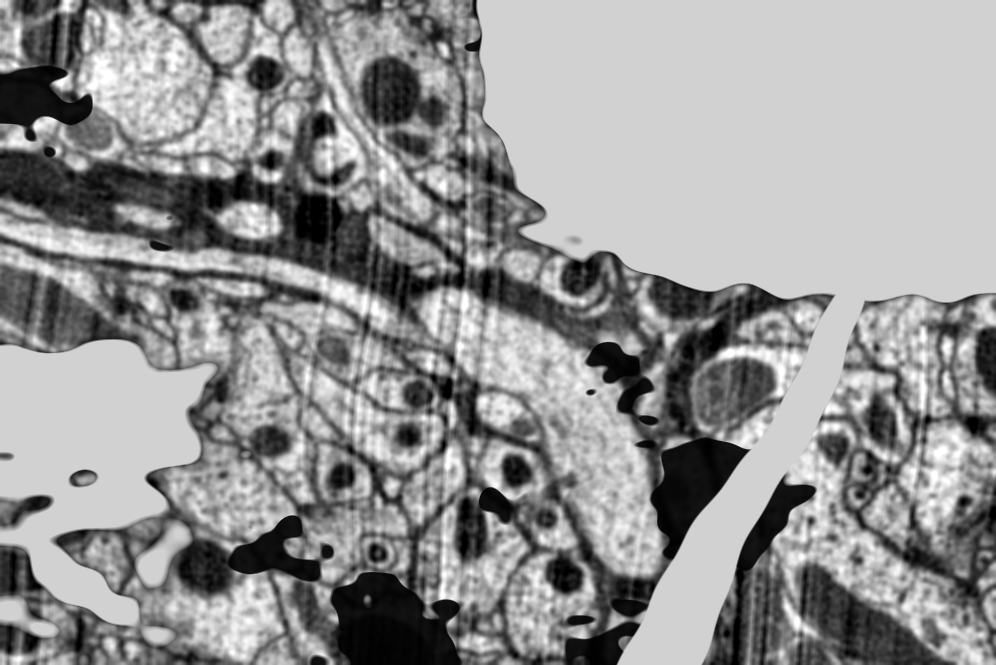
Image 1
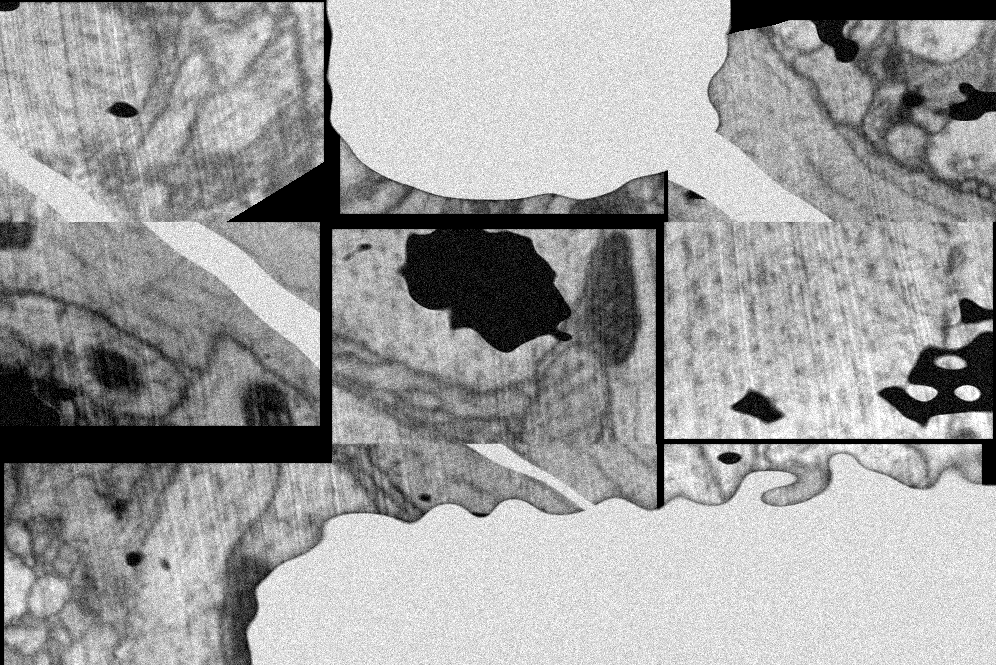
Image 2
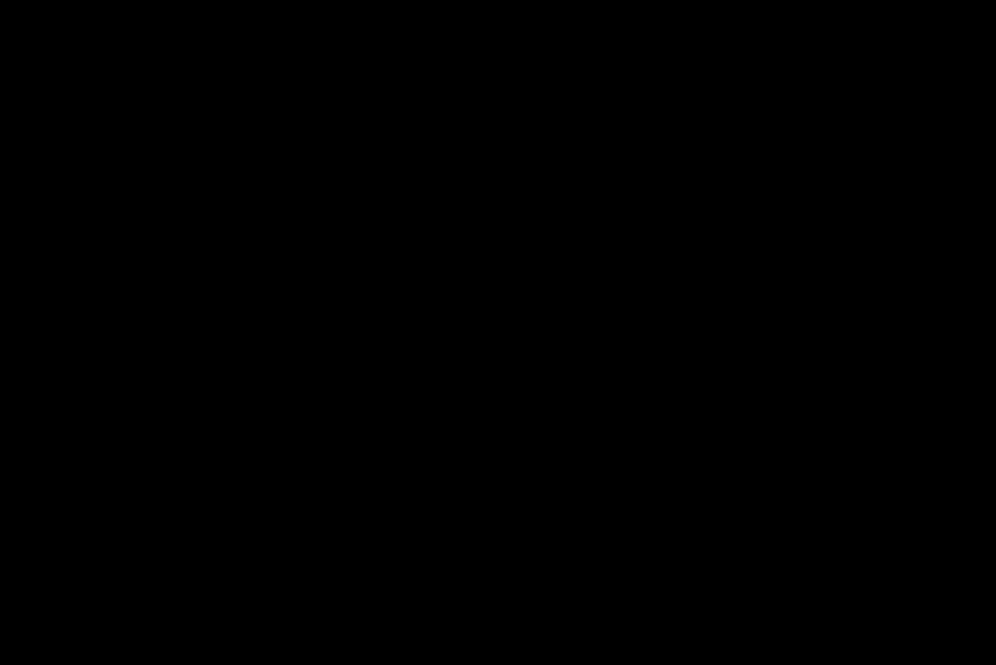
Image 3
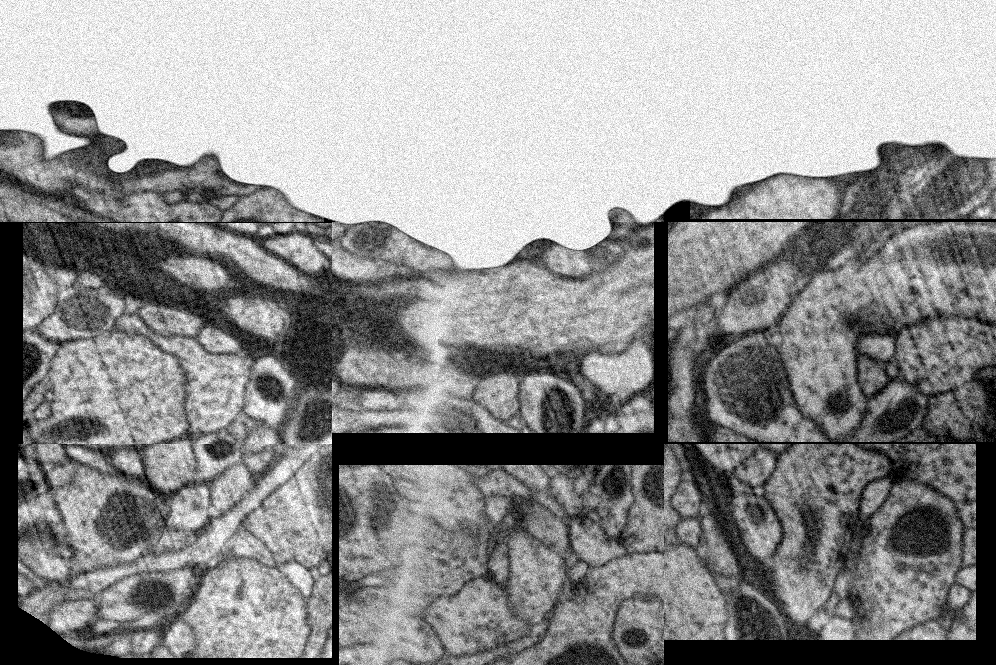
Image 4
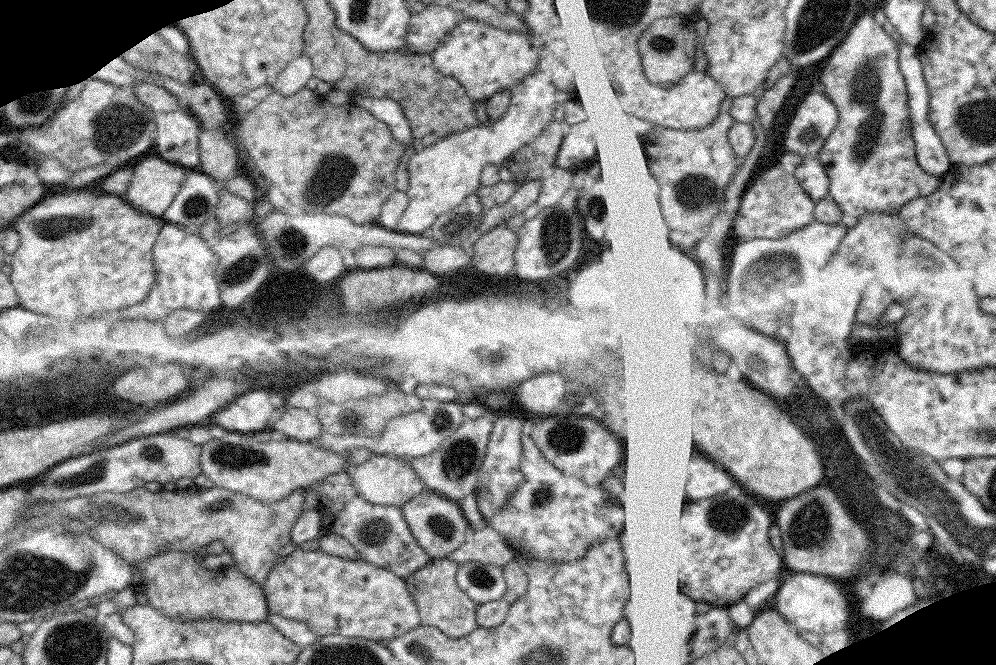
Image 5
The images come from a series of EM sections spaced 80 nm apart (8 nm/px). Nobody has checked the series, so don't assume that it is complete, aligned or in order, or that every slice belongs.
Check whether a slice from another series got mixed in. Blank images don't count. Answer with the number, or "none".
2

